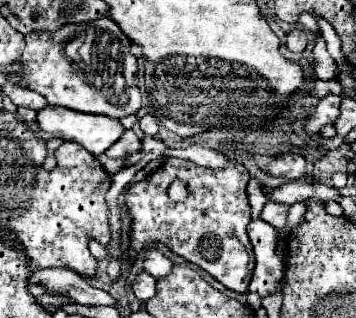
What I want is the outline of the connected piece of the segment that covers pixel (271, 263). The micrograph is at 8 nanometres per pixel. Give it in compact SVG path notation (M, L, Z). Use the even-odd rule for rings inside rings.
M260 218L248 224L248 236L254 246L256 268L250 282L250 292L260 296L268 296L276 290L278 282L284 276L284 264L276 254L276 228Z

